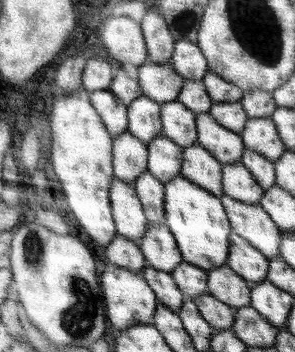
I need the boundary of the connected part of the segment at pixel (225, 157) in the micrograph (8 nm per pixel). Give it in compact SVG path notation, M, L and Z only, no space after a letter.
M207 112L196 115L196 129L196 142L220 163L240 162L244 153L244 144L238 133L223 128Z

